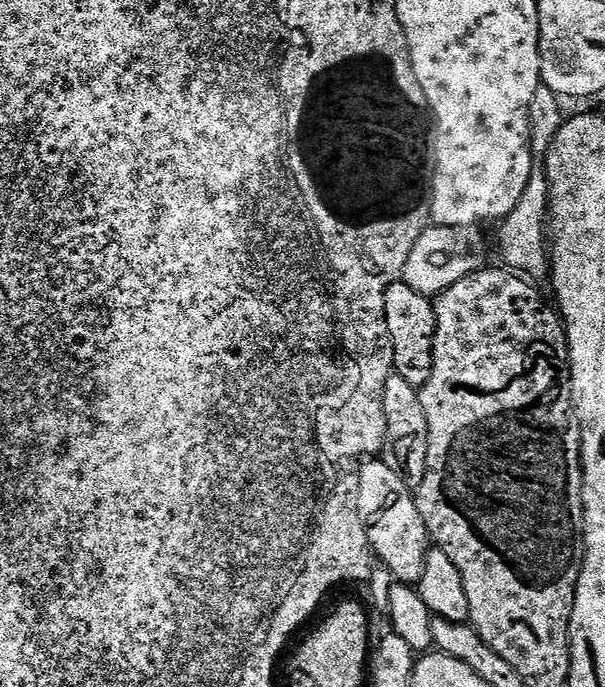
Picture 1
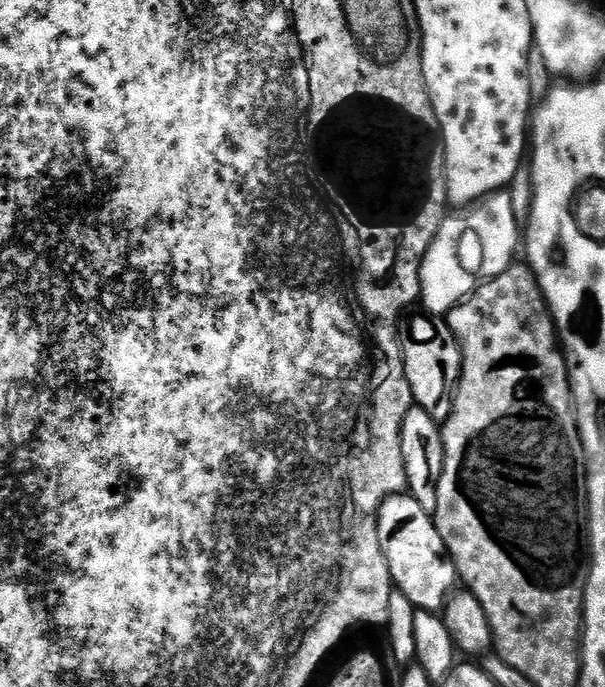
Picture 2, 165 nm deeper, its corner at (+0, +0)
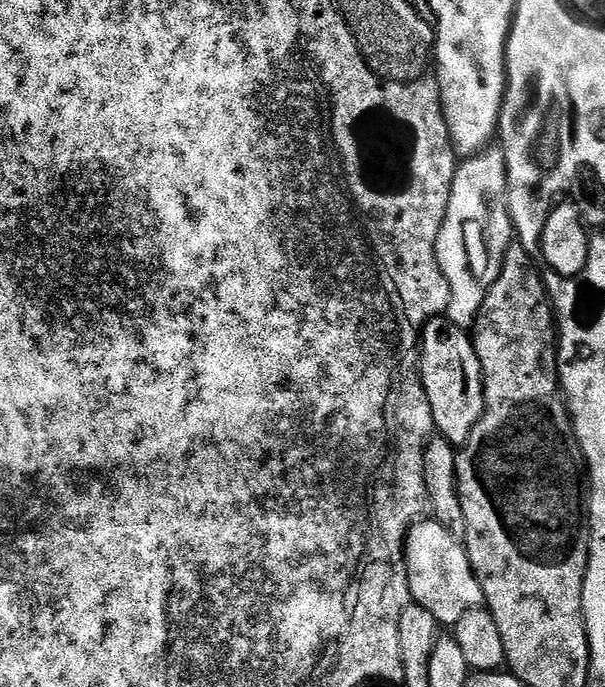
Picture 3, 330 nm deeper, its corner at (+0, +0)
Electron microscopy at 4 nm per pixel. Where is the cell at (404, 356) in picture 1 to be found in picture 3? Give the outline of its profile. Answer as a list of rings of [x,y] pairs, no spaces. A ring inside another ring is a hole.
[[[443,315],[436,316],[425,322],[419,332],[419,354],[418,375],[430,402],[435,431],[452,445],[463,446],[484,412],[484,381],[468,380],[468,368],[477,367],[471,335]]]

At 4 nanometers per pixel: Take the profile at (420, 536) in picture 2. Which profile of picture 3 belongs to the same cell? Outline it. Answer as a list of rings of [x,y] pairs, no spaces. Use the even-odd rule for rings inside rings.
[[[420,518],[408,530],[404,540],[404,564],[408,567],[408,581],[413,601],[434,614],[437,625],[454,626],[466,610],[484,604],[482,586],[470,566],[463,543],[434,518]]]

